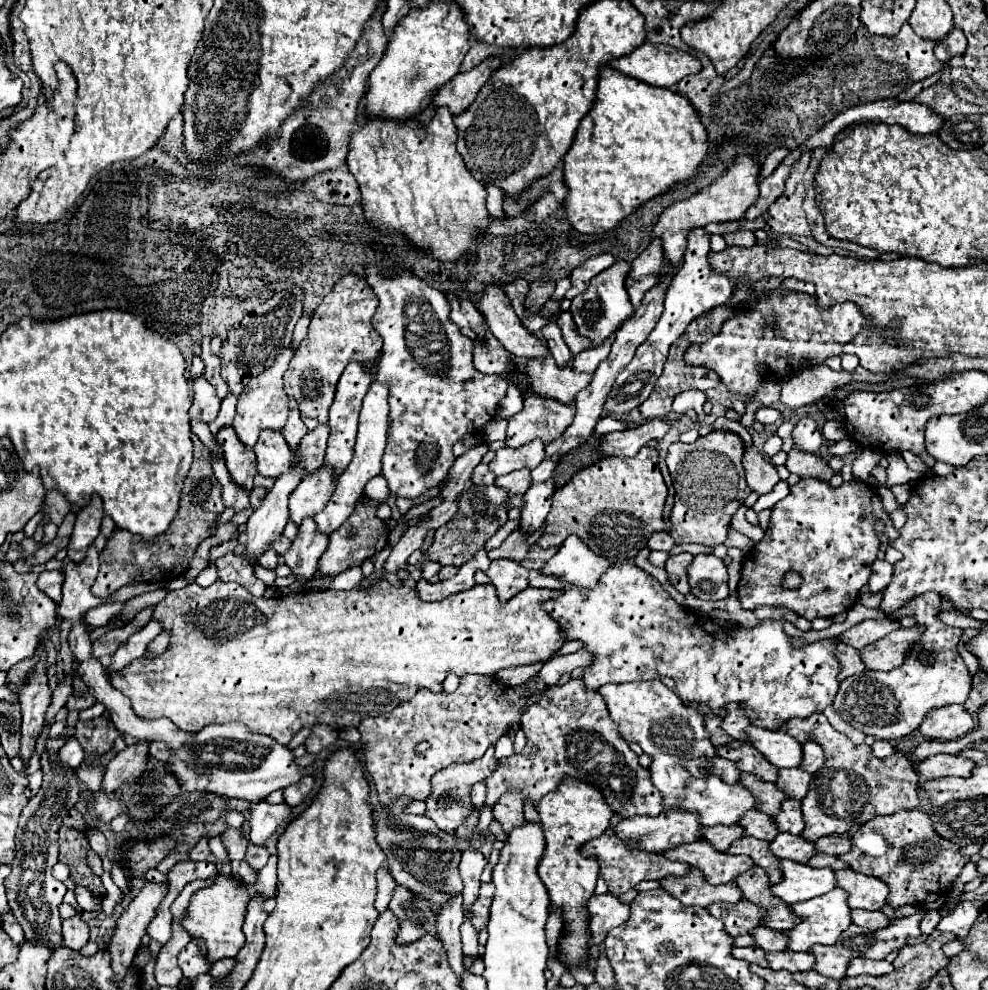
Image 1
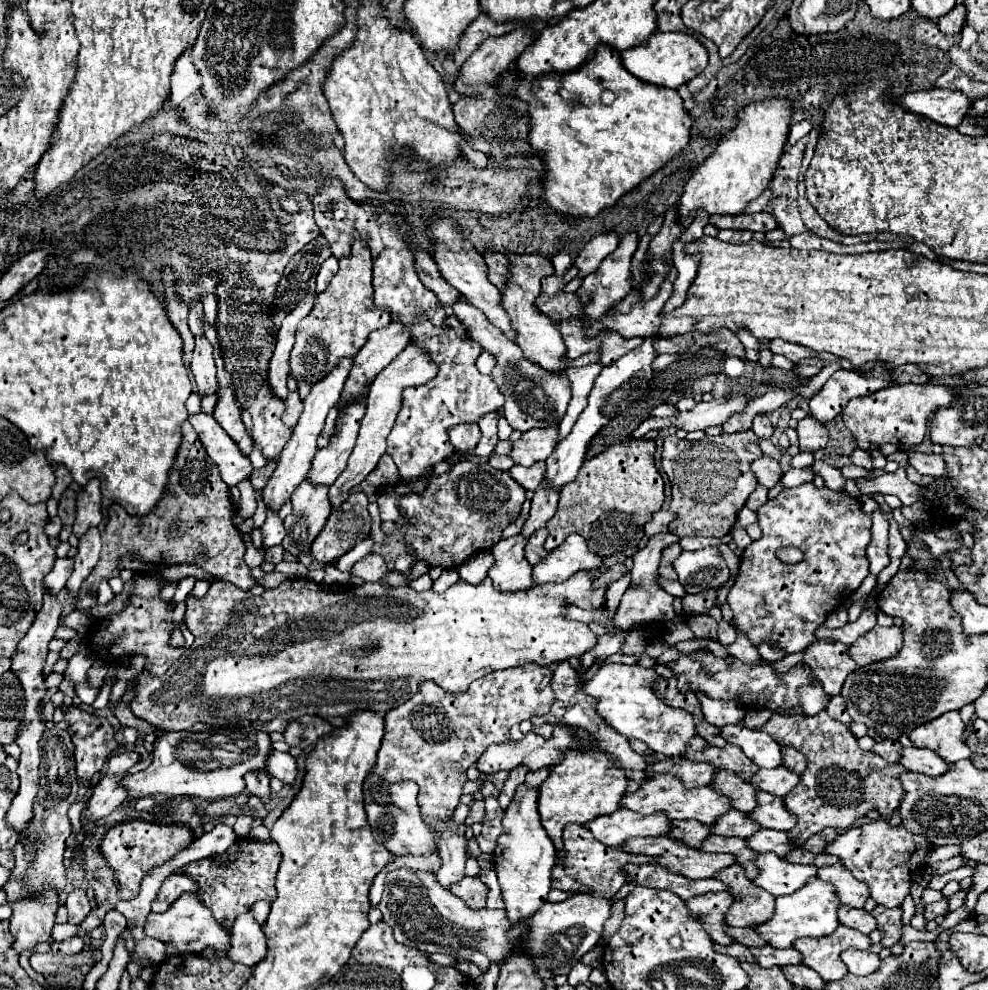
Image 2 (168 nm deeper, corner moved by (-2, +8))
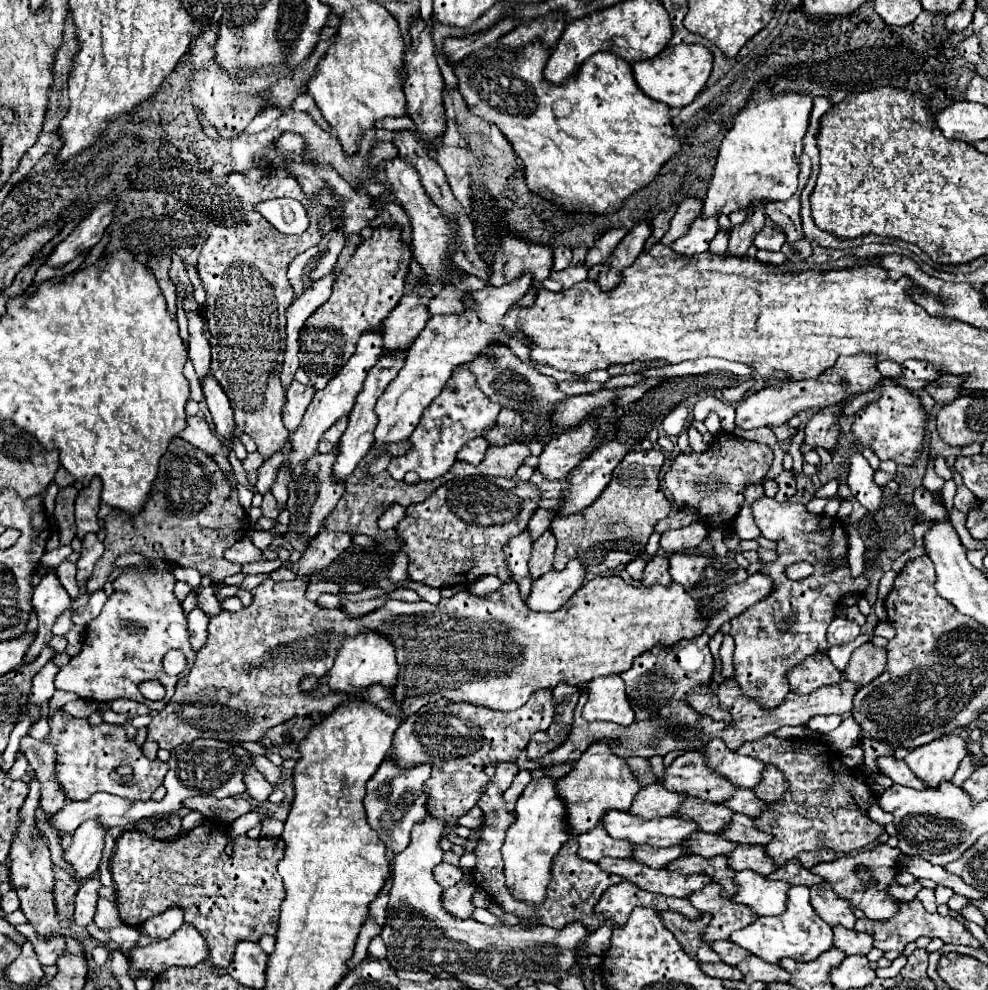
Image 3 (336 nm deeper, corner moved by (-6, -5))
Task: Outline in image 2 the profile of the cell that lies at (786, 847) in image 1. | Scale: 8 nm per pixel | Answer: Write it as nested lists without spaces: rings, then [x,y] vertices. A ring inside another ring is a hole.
[[[759,829],[755,835],[747,837],[747,845],[749,849],[753,849],[755,853],[775,853],[779,857],[787,855],[787,851],[791,851],[791,841],[787,839],[787,833],[783,831],[775,831],[775,829]]]

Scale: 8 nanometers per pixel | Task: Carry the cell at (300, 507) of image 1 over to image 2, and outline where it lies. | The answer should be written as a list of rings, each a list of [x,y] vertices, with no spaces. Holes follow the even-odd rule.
[[[365,395],[361,399],[349,401],[343,411],[339,409],[337,427],[331,435],[331,441],[327,447],[317,449],[313,467],[309,471],[311,483],[317,485],[333,485],[335,479],[345,471],[347,459],[355,447],[355,439],[359,433],[359,423],[365,415]]]

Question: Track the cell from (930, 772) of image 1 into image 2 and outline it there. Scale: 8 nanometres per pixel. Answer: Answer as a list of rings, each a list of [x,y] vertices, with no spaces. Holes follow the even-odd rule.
[[[903,747],[901,749],[901,759],[899,763],[907,769],[907,771],[915,771],[915,773],[923,773],[929,777],[939,777],[943,775],[943,771],[947,771],[947,763],[943,763],[939,757],[935,757],[933,751],[919,751],[915,747]]]

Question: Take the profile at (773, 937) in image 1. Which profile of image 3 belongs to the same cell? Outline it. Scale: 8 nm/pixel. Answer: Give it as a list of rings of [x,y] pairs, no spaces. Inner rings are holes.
[[[725,940],[725,942],[713,942],[711,948],[721,956],[721,960],[725,964],[731,964],[731,966],[737,966],[739,962],[743,962],[745,958],[749,958],[751,954],[743,948],[739,948],[737,944],[731,944],[731,940]]]

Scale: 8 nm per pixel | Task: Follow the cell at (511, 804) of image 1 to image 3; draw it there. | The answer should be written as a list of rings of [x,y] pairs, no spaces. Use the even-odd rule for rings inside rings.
[[[521,770],[521,772],[513,778],[511,786],[505,790],[505,796],[503,796],[509,812],[515,810],[515,802],[517,802],[517,798],[523,794],[523,790],[525,790],[525,786],[527,786],[529,782],[531,782],[531,772],[527,772],[527,770]]]

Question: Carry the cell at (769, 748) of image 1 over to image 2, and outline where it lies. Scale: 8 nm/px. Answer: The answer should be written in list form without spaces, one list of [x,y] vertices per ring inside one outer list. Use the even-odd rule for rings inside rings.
[[[725,725],[721,727],[721,737],[737,745],[761,769],[781,765],[781,747],[763,731],[753,731],[743,725]]]

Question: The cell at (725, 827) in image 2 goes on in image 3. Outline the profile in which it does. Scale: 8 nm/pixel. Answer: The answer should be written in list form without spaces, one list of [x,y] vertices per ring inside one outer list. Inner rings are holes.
[[[695,832],[685,846],[691,854],[699,854],[703,858],[717,856],[717,854],[731,854],[731,850],[737,848],[737,844],[731,844],[731,840],[723,838],[721,834],[709,834],[709,832]]]

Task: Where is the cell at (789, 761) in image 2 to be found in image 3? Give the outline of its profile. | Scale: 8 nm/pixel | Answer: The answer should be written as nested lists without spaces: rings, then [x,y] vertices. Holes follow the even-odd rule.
[[[767,766],[763,772],[763,780],[761,784],[755,788],[755,794],[761,800],[779,800],[779,796],[783,796],[783,792],[787,792],[787,778],[783,776],[783,772],[779,772],[779,768]]]

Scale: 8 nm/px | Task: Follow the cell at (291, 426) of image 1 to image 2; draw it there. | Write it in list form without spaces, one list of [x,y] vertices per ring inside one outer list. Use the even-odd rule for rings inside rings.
[[[289,377],[287,385],[289,385],[289,395],[287,395],[287,399],[285,399],[285,413],[283,413],[281,419],[283,419],[283,423],[285,423],[287,427],[295,427],[295,423],[299,421],[299,415],[301,415],[301,411],[303,411],[303,401],[299,399],[297,383],[295,383],[293,377]]]

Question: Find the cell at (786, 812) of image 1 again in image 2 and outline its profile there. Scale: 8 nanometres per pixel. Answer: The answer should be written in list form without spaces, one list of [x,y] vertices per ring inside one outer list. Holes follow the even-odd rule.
[[[757,793],[757,807],[749,813],[749,819],[759,823],[763,829],[779,829],[789,831],[795,825],[795,819],[783,811],[783,799],[767,793]]]

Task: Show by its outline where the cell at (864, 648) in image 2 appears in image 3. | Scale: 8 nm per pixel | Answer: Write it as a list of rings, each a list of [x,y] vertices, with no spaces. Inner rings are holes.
[[[867,642],[853,652],[845,668],[845,678],[863,686],[875,680],[879,674],[883,674],[885,668],[887,668],[887,650]]]

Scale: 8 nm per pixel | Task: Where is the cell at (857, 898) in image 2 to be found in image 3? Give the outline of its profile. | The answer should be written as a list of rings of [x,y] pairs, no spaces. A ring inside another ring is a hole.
[[[821,882],[811,886],[811,904],[815,908],[815,912],[831,926],[845,926],[845,928],[853,928],[855,924],[855,906],[849,900],[839,900],[839,896],[835,896],[835,892],[831,892],[831,884]]]

